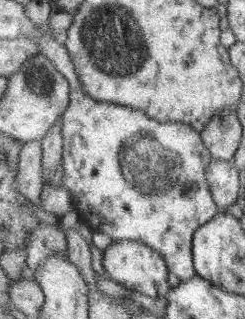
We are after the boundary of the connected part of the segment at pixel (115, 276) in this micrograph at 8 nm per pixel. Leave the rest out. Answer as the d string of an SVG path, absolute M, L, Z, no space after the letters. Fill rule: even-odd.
M114 240L103 251L102 265L113 281L155 301L170 292L170 270L162 253L137 240Z

